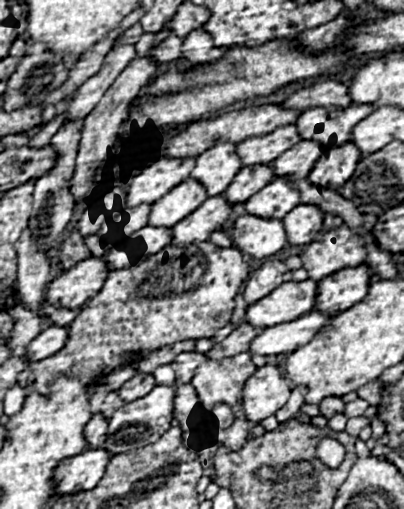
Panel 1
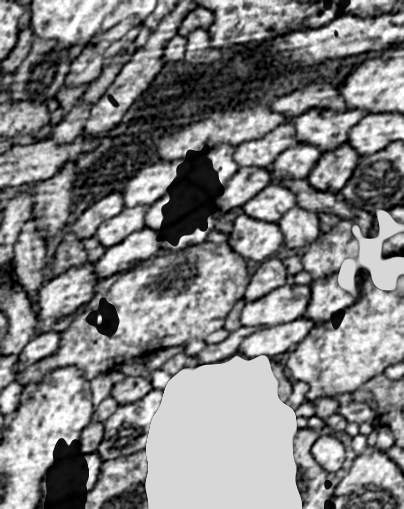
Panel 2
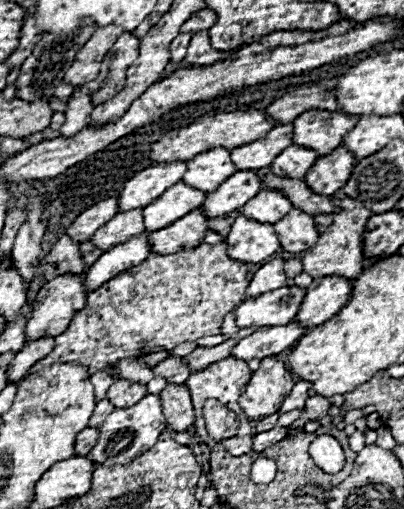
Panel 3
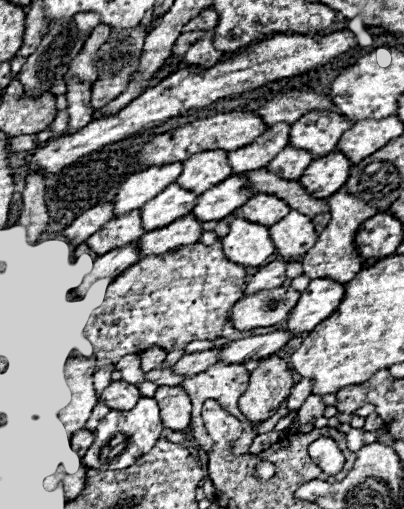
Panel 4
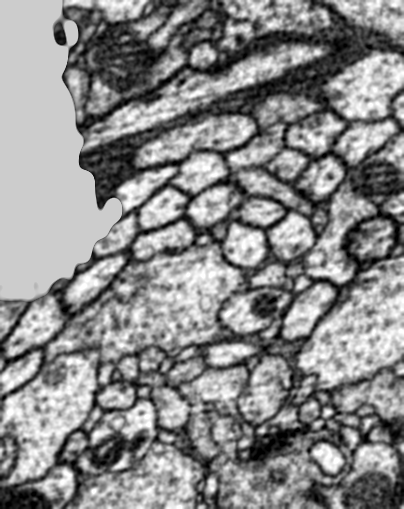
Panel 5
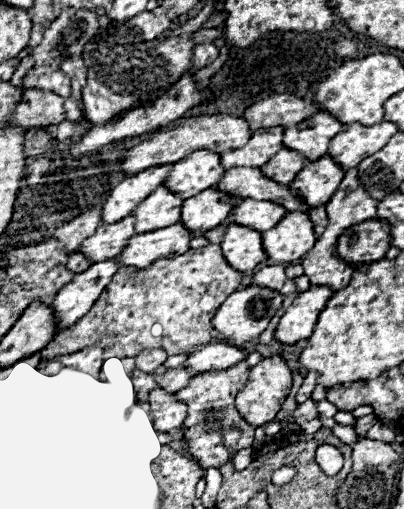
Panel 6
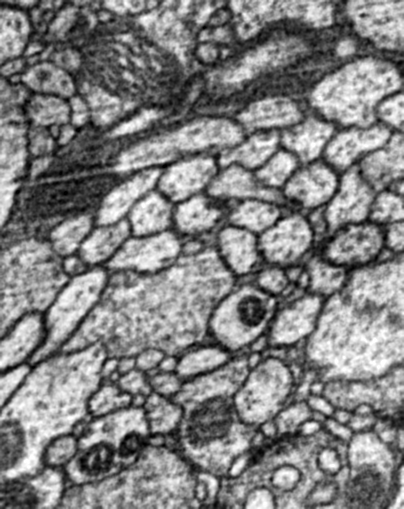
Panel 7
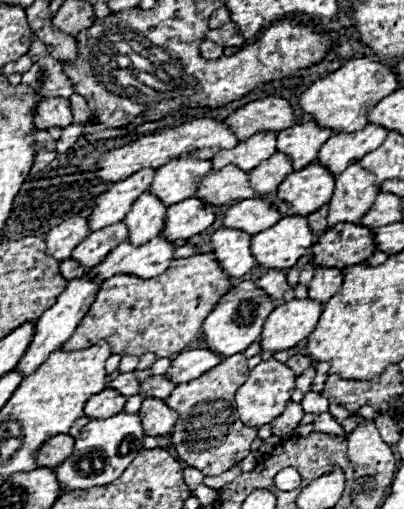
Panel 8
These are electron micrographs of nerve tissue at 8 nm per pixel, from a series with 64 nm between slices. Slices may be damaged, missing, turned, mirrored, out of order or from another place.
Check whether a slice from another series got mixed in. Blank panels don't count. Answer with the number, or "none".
none

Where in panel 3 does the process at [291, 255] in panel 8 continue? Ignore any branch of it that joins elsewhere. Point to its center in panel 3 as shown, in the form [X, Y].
[298, 232]

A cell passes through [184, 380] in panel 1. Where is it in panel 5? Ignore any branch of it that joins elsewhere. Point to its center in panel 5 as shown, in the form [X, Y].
[148, 379]

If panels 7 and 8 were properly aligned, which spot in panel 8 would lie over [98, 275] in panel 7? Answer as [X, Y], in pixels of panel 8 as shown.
[98, 275]

